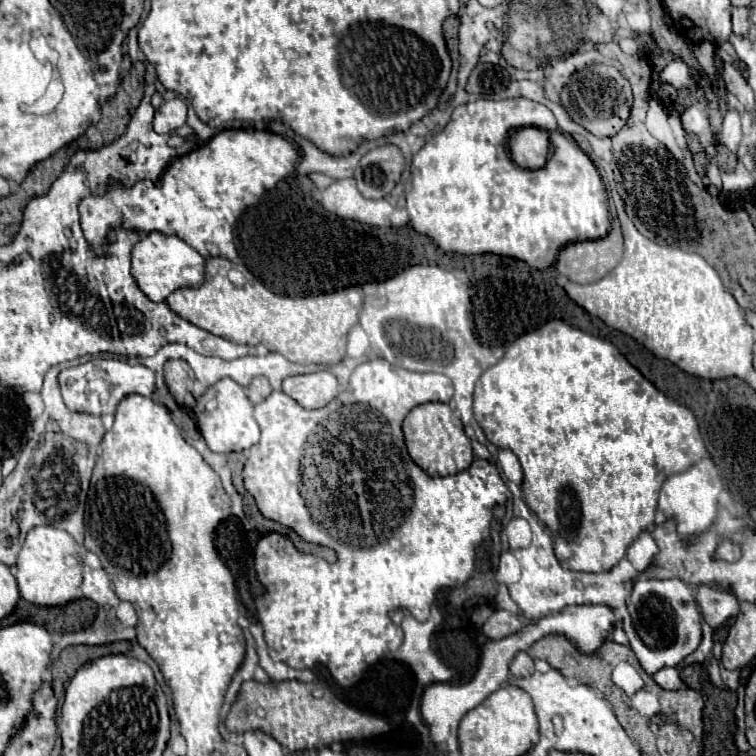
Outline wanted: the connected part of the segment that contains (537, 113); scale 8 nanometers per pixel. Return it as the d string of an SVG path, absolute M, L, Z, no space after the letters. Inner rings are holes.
M517 97L507 101L469 101L457 107L447 127L427 141L413 157L411 165L411 191L407 193L407 211L411 215L411 227L431 237L443 251L455 251L461 255L495 253L525 261L533 269L551 267L559 249L573 241L603 239L607 235L609 209L607 193L591 159L575 145L575 141L559 130L553 113L531 99ZM535 125L550 133L551 155L543 169L523 169L513 163L503 141L509 141L513 129Z

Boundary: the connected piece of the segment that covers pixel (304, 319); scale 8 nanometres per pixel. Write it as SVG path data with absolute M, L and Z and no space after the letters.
M209 257L205 263L205 281L201 287L181 287L173 291L165 303L169 309L187 319L189 323L219 335L233 343L245 343L245 345L265 345L269 351L275 351L283 355L285 359L301 365L319 363L319 365L333 365L339 363L345 357L345 341L351 325L357 323L359 315L359 303L355 303L349 297L349 291L341 293L321 293L311 297L287 297L287 295L275 295L269 291L261 281L242 264L236 264L229 259L221 257Z

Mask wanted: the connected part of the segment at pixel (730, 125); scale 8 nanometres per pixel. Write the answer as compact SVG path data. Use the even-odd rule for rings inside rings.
M729 111L723 119L723 127L719 131L719 141L731 151L737 153L741 143L741 117L735 111Z

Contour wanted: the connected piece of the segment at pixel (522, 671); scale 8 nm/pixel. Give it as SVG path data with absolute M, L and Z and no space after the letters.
M521 651L521 653L515 655L509 671L511 671L511 675L515 675L515 677L529 677L529 675L535 671L535 669L533 669L533 659L531 659L527 653Z

